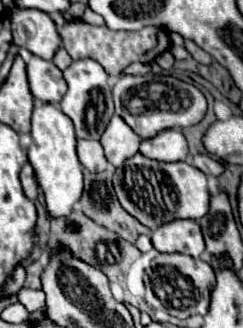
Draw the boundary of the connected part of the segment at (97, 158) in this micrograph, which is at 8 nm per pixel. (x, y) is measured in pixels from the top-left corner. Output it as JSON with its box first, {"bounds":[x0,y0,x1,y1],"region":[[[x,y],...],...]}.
{"bounds":[77,139,107,171],"region":[[[79,139],[77,141],[77,155],[83,167],[89,171],[103,171],[107,169],[107,159],[103,153],[103,145],[99,141],[89,141],[89,139]]]}

